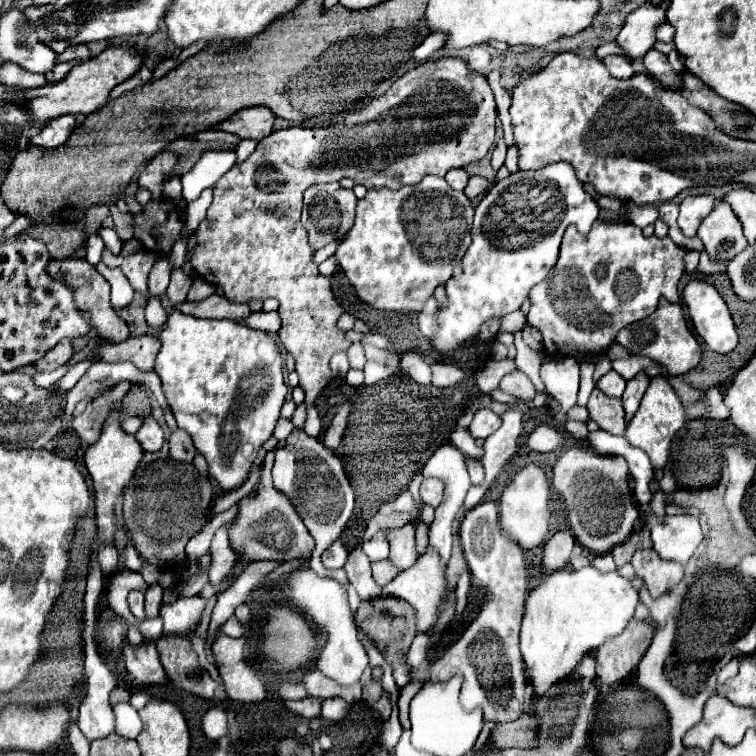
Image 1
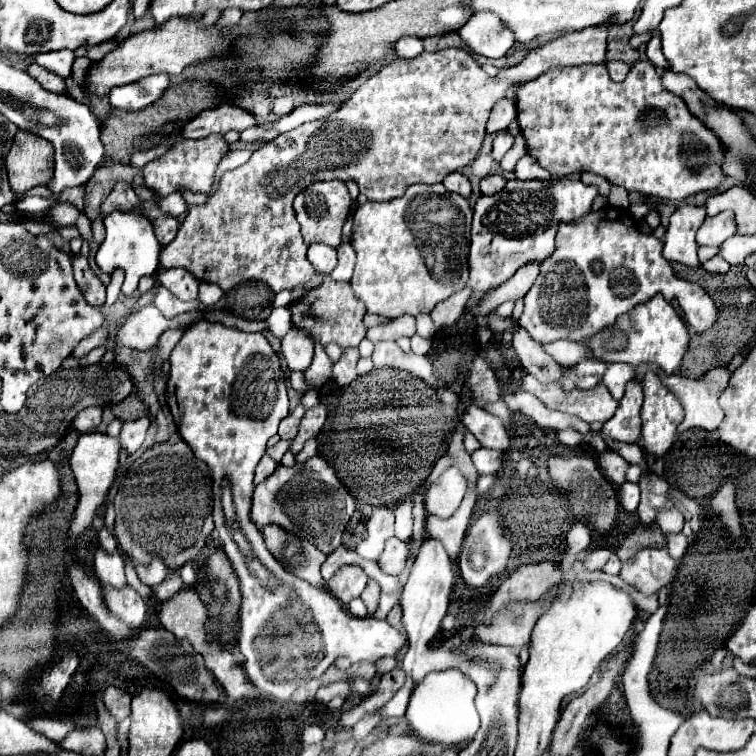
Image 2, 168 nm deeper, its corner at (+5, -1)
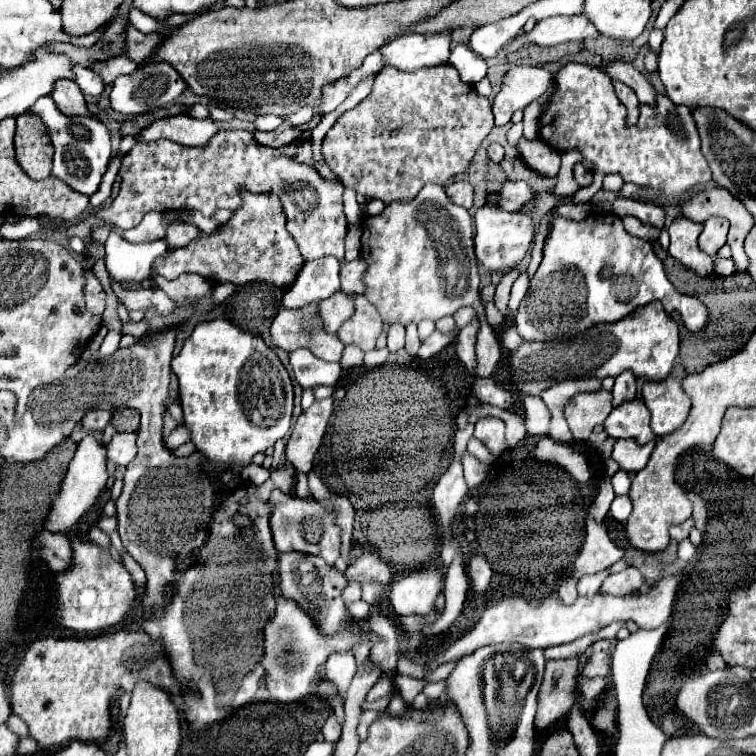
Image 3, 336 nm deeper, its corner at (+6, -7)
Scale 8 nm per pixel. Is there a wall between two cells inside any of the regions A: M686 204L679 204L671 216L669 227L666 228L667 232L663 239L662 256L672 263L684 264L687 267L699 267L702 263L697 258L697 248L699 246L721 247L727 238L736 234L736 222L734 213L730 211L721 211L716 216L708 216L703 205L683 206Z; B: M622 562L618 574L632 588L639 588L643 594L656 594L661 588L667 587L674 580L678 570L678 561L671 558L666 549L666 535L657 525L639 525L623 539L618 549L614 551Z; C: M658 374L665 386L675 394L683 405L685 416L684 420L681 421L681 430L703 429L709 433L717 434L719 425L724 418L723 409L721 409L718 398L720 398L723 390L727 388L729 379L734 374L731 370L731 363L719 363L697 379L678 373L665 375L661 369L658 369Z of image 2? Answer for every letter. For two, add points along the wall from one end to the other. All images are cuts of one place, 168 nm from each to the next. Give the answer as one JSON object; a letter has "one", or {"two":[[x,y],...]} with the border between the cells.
{"A":{"two":[[707,214],[695,233],[695,240],[698,246]]},"B":{"two":[[665,549],[663,547],[639,549],[622,563]]},"C":"one"}

